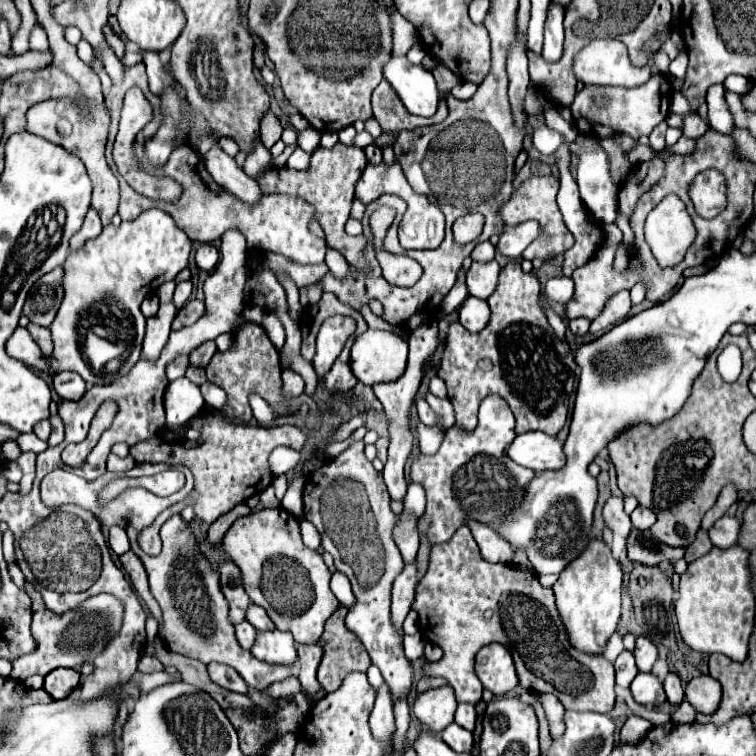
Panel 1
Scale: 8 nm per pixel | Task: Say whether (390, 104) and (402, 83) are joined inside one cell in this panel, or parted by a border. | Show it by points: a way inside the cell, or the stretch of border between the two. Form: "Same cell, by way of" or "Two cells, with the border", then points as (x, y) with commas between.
Two cells, with the border (383, 80), (392, 86), (404, 107), (415, 116), (433, 117), (437, 112), (439, 100), (442, 97)

